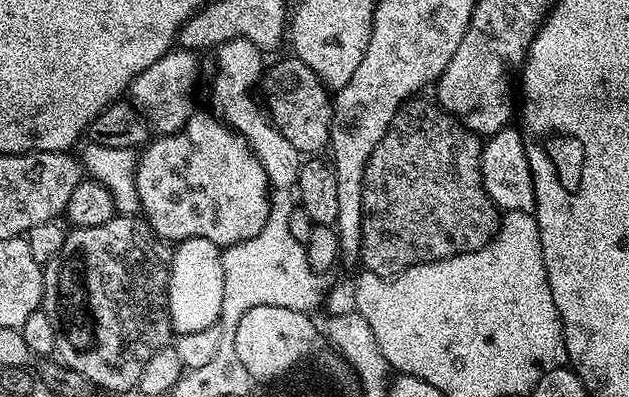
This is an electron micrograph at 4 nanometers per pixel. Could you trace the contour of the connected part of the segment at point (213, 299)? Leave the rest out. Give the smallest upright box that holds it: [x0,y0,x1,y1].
[166,237,224,335]

